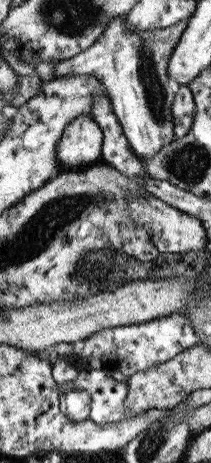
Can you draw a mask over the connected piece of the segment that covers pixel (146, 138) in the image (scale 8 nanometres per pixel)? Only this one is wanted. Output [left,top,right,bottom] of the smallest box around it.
[54,16,191,163]

